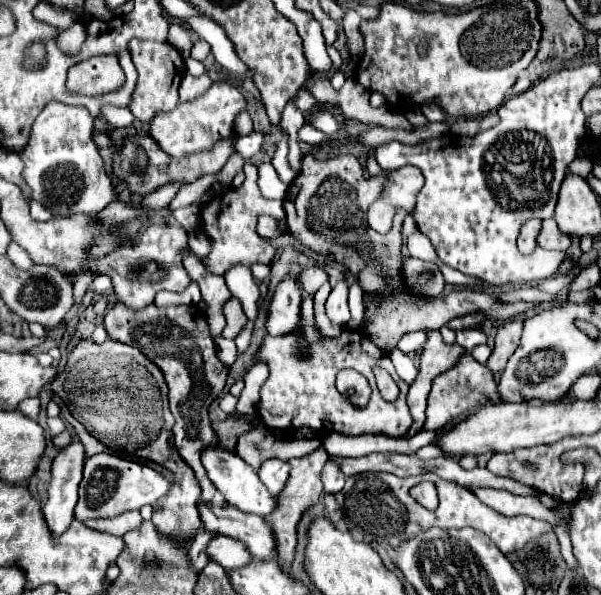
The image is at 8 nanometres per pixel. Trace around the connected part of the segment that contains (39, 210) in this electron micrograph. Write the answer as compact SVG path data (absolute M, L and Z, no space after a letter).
M30 202L30 214L34 220L47 221L51 218L51 212L41 202Z

